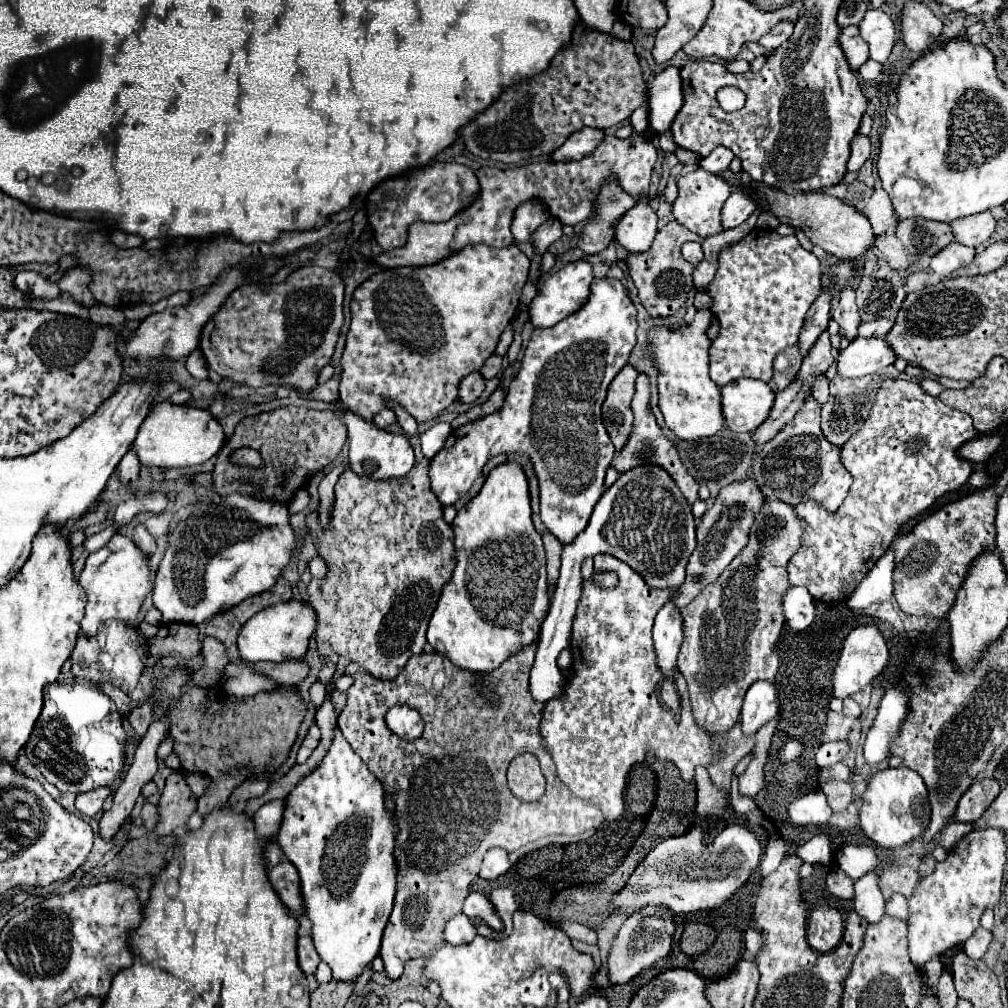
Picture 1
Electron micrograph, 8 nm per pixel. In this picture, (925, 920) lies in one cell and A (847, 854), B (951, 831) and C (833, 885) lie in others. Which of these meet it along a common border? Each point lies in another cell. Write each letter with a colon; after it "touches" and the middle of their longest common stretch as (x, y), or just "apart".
A: apart
B: touches (962, 838)
C: apart

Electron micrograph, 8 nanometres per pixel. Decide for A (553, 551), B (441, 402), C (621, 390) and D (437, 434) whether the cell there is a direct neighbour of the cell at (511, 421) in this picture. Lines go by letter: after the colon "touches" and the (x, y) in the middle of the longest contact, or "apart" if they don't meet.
A: touches (555, 536)
B: apart
C: touches (602, 405)
D: touches (443, 444)

